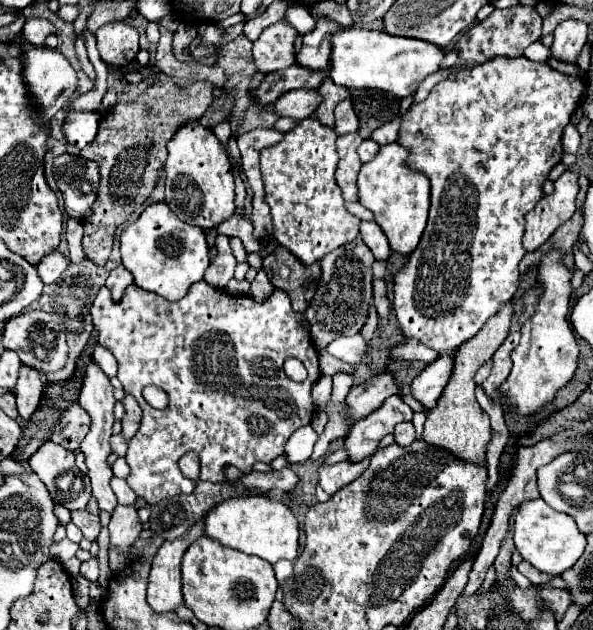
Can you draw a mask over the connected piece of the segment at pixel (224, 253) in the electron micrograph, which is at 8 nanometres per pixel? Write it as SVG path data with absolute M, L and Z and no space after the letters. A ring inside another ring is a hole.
M218 235L216 237L216 257L206 269L204 281L214 289L224 289L226 283L232 279L234 269L236 269L236 259L228 245L228 235Z

